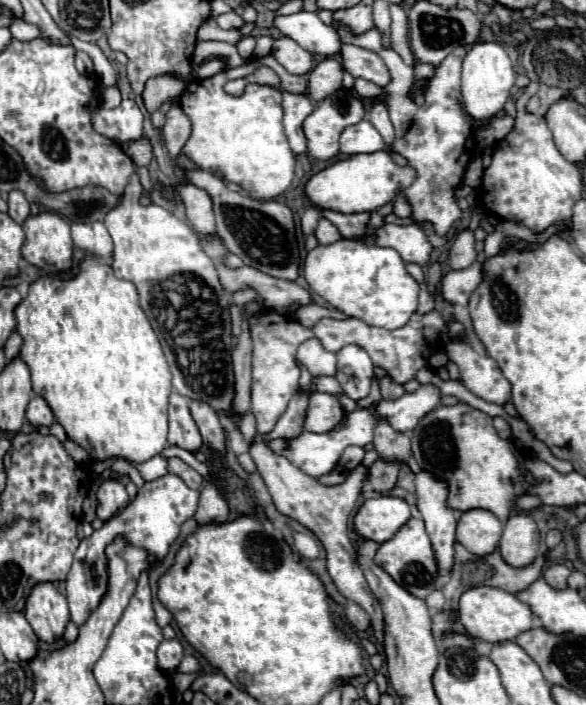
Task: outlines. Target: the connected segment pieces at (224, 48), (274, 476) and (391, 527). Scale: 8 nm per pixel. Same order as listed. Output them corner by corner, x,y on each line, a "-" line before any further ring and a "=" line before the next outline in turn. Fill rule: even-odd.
200,41
196,43
196,49
194,49
194,63
202,63
210,57
224,57
226,65
228,67
240,67
244,61
242,57
238,55
236,47
230,45
230,43
220,43
220,41
=
296,393
286,409
286,413
278,419
278,423
274,425
274,429
270,433
264,433
264,435
258,435
258,439
254,443
250,443
250,455
258,467
258,473
262,475
272,499
274,499
274,505
280,513
284,513
286,517
290,519
296,519
300,521
304,527
308,527
322,543
324,551
326,551
326,561
328,561
328,573
330,577
334,579
338,591
358,603
362,609
366,609
366,613
370,615
372,619
372,629
374,629
374,635
376,639
382,643
382,607
378,603
378,599
374,597
374,593
370,591
364,575
362,575
362,569
358,565
358,559
356,559
356,549
350,541
350,535
348,535
348,519
352,515
352,511
356,509
358,501
360,501
360,493
368,481
366,477
366,469
360,465
356,467
354,471
350,471
348,479
342,483
342,485
336,485
336,487
326,487
322,485
318,479
306,475
304,471
300,471
298,467
294,467
284,455
278,455
270,449
270,441
272,439
296,439
302,429
304,429
304,419
306,419
306,409
308,409
308,395
306,393
=
380,495
366,499
356,517
354,517
354,531
366,539
384,543
388,541
408,519
410,519
410,505
404,499

